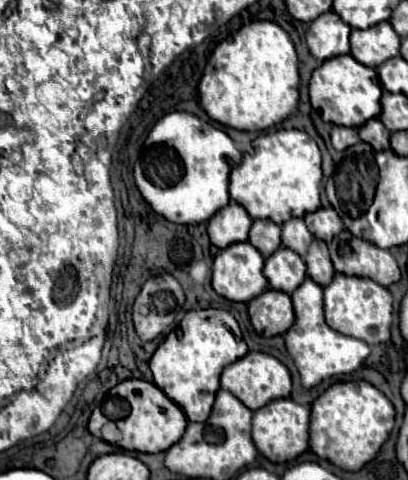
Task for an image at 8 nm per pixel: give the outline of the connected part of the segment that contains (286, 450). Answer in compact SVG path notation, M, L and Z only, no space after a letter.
M279 398L253 412L253 442L271 462L291 462L309 448L309 408L291 398Z

